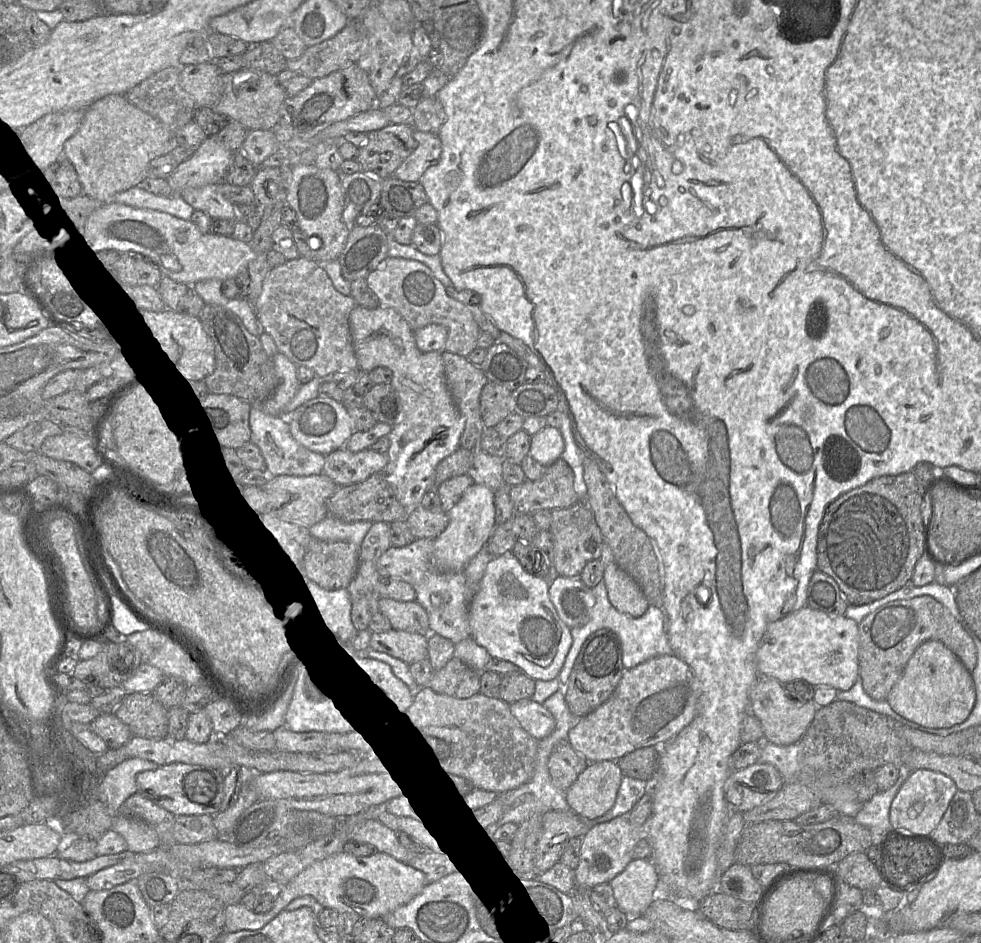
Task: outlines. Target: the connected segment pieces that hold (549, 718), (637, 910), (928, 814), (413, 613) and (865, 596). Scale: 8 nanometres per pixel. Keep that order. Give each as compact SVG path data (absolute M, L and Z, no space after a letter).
M522 699L509 704L509 707L524 730L534 738L541 740L553 732L555 719L542 704L531 699Z
M633 859L610 882L616 907L630 917L640 917L657 897L658 872L650 859Z
M929 769L911 771L890 806L889 820L893 830L903 829L915 833L931 834L941 821L957 790L955 782L943 773Z
M380 597L378 606L379 612L390 621L393 629L413 632L426 637L430 635L428 614L416 601L400 602Z
M911 471L881 476L840 495L827 507L818 531L817 570L835 580L848 604L868 604L906 585L912 585L915 565L923 555L927 555L924 485Z

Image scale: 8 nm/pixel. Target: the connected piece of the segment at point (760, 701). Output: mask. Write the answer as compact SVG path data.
M760 676L750 692L750 712L761 723L764 741L778 746L798 742L812 723L818 708L813 701L799 702L793 700L787 694L783 684L766 676Z

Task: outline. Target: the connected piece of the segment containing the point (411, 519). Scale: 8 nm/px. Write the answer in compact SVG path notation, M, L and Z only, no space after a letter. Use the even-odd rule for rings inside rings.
M418 506L408 512L406 521L416 539L435 540L448 525L448 513L432 512Z

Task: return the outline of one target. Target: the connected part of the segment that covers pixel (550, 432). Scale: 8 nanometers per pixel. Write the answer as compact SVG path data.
M546 426L531 436L528 455L544 467L548 467L561 457L564 447L565 443L560 430Z

